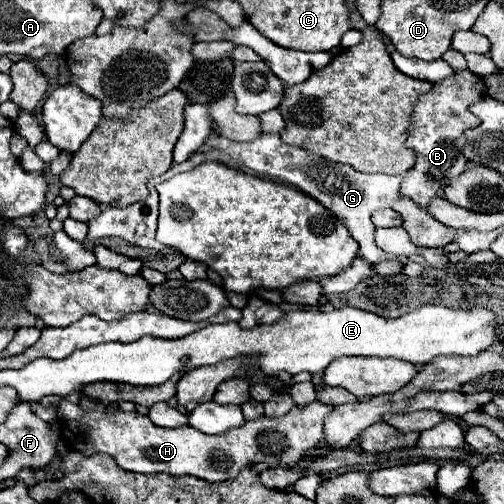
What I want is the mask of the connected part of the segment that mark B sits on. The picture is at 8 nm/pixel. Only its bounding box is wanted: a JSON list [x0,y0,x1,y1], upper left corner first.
[401,70,483,208]

